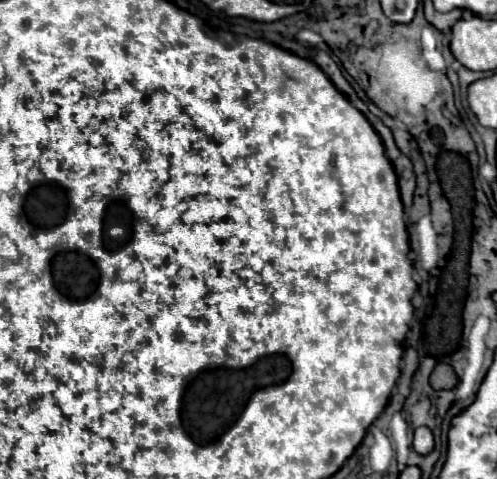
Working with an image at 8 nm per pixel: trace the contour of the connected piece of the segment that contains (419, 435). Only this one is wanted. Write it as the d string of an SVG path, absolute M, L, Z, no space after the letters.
M421 426L415 430L415 438L413 438L413 450L417 454L429 454L433 450L433 434L429 428Z

